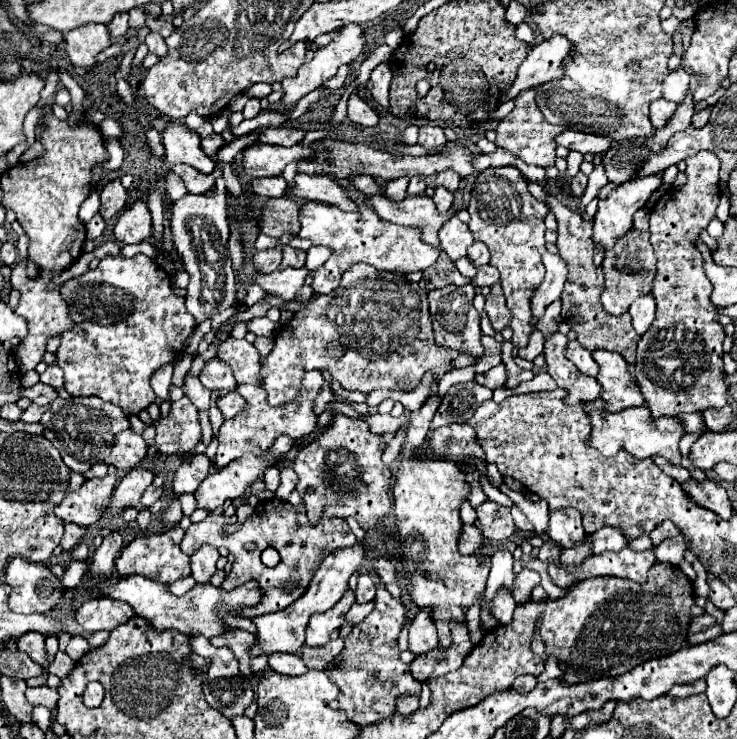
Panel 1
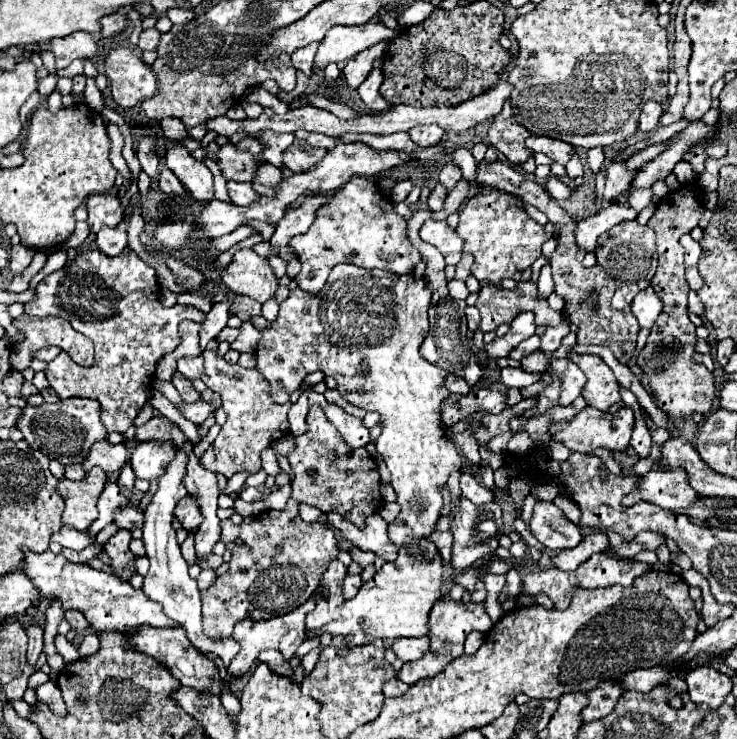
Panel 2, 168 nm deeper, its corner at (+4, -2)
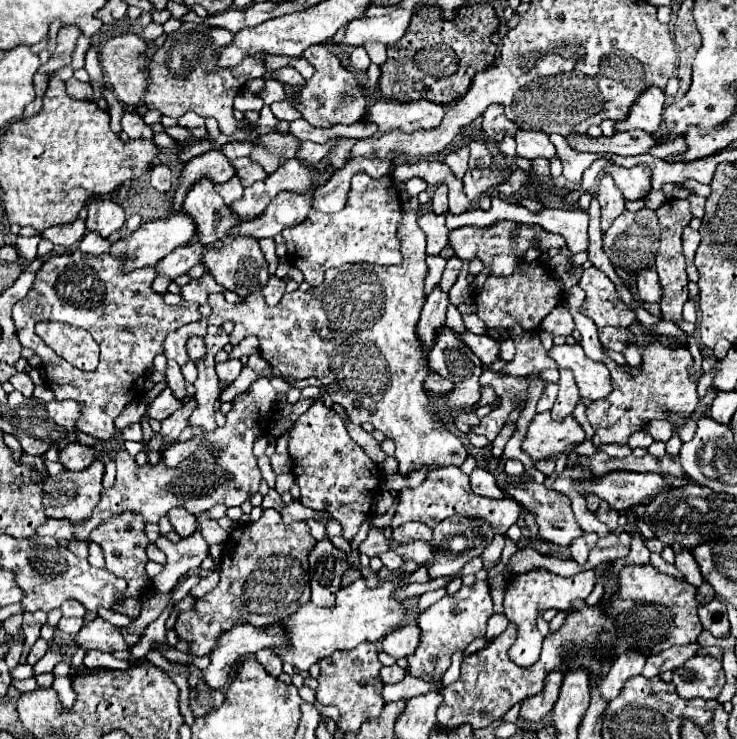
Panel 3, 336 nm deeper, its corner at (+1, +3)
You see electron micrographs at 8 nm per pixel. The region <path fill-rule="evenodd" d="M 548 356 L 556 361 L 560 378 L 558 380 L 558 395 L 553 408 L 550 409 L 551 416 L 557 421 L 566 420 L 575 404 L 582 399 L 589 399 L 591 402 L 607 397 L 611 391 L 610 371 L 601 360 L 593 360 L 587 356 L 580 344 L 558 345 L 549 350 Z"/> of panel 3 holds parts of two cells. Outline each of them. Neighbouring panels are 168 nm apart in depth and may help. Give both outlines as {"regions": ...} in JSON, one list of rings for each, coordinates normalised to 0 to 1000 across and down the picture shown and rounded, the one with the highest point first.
{"regions":[[[[790,467],[752,468],[745,474],[744,482],[754,488],[757,499],[776,501],[787,539],[803,544],[820,540],[829,529],[828,502],[824,495],[815,487],[801,486]]],[[[757,499],[760,512],[757,514],[757,535],[750,552],[746,553],[748,563],[756,570],[768,568],[780,547],[786,544],[787,530],[775,499]]]]}

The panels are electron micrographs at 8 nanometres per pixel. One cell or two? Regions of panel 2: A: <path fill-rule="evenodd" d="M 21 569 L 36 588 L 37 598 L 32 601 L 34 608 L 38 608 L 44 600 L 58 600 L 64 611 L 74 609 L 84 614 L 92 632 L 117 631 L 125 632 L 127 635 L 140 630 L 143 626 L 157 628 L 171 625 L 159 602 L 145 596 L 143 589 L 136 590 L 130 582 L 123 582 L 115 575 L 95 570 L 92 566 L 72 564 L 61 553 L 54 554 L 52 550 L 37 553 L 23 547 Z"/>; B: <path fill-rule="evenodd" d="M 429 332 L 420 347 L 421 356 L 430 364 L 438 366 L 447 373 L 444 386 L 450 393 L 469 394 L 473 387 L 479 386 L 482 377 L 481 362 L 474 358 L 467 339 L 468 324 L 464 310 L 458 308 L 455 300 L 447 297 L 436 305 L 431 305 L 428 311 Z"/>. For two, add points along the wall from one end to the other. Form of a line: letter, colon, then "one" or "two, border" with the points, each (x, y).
A: one
B: two, border (447, 375), (452, 374), (461, 377), (471, 388)

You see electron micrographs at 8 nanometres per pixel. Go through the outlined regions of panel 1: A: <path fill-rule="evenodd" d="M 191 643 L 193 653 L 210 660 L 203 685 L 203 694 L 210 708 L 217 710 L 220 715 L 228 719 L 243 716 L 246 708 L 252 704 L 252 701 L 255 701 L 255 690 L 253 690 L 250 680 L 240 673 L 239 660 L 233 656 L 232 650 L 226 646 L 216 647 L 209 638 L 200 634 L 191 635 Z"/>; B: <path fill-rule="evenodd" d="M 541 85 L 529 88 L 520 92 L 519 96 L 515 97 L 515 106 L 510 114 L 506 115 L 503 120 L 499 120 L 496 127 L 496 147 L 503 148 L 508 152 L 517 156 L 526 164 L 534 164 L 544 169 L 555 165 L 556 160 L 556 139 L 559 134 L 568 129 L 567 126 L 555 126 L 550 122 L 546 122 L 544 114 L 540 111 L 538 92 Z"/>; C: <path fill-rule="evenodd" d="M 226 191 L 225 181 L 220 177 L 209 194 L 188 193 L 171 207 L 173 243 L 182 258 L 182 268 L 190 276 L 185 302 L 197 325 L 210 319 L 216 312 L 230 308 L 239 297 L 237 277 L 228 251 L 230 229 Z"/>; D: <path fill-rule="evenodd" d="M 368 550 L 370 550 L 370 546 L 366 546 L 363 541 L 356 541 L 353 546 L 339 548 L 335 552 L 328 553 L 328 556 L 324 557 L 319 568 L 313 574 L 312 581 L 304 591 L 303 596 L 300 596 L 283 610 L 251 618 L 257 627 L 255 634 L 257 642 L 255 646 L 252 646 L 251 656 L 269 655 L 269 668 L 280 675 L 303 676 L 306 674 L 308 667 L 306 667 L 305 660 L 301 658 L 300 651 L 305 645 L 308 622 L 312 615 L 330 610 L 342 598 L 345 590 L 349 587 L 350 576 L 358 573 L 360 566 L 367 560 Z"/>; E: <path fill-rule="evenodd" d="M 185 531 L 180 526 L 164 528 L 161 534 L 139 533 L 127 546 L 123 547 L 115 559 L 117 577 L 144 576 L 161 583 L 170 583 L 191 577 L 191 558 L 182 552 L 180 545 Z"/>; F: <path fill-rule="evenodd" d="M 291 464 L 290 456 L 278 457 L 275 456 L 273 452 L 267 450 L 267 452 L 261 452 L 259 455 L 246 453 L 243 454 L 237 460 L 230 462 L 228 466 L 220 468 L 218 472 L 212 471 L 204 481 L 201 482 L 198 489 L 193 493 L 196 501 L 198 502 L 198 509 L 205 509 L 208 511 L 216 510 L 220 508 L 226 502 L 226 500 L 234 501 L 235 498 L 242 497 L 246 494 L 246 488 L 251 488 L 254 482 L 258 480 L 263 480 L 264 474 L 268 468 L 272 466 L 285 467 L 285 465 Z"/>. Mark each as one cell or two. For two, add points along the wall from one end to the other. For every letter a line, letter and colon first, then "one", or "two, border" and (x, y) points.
A: one
B: one
C: one
D: two, border (299, 653), (274, 652), (269, 655)
E: one
F: one

